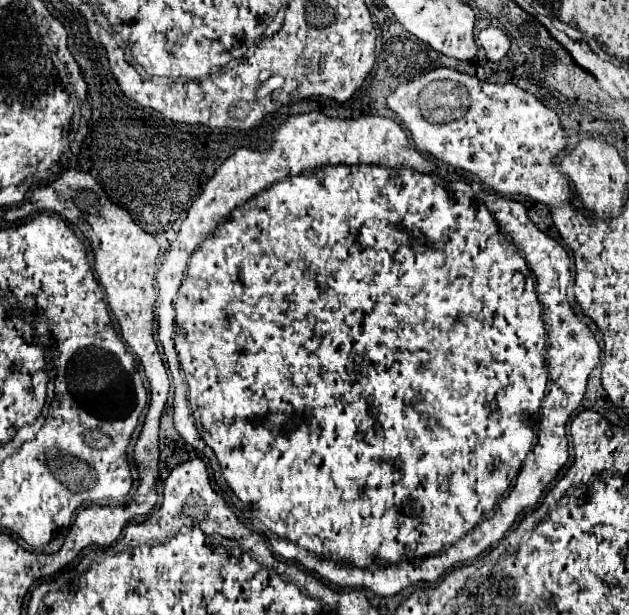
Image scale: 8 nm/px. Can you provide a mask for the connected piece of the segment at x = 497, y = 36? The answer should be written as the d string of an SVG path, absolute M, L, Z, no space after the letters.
M486 27L486 29L482 29L478 33L478 41L484 47L486 57L490 61L494 61L494 63L500 61L508 53L508 49L510 49L510 41L508 41L506 33L502 29L498 29L498 27Z

